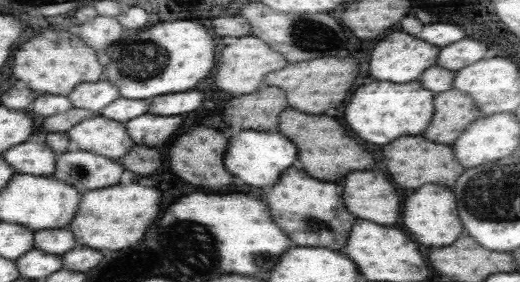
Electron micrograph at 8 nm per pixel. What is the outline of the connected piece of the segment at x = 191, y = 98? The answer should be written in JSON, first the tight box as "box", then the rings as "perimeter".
{"box":[149,90,203,116],"perimeter":[[[189,90],[189,92],[175,92],[175,94],[163,94],[149,98],[149,112],[155,114],[165,114],[165,116],[177,116],[177,114],[187,114],[193,112],[195,108],[201,106],[203,102],[203,92]]]}

